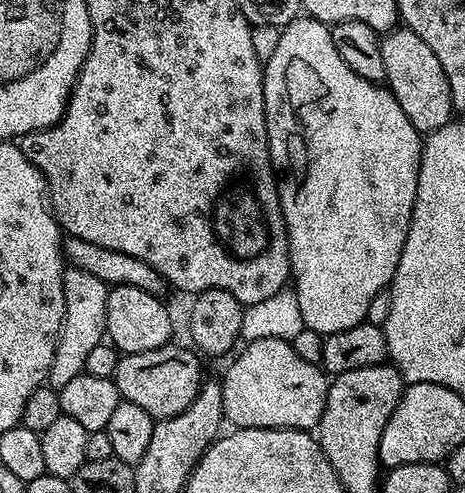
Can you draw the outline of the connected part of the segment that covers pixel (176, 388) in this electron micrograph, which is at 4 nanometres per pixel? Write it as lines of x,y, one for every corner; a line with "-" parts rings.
174,346
148,349
144,353
123,354
116,365
113,380
119,396
127,403
140,405
140,409
144,409
144,413
156,421
184,413
184,409
196,401
198,390
204,382
202,367
198,364
199,356
189,346

